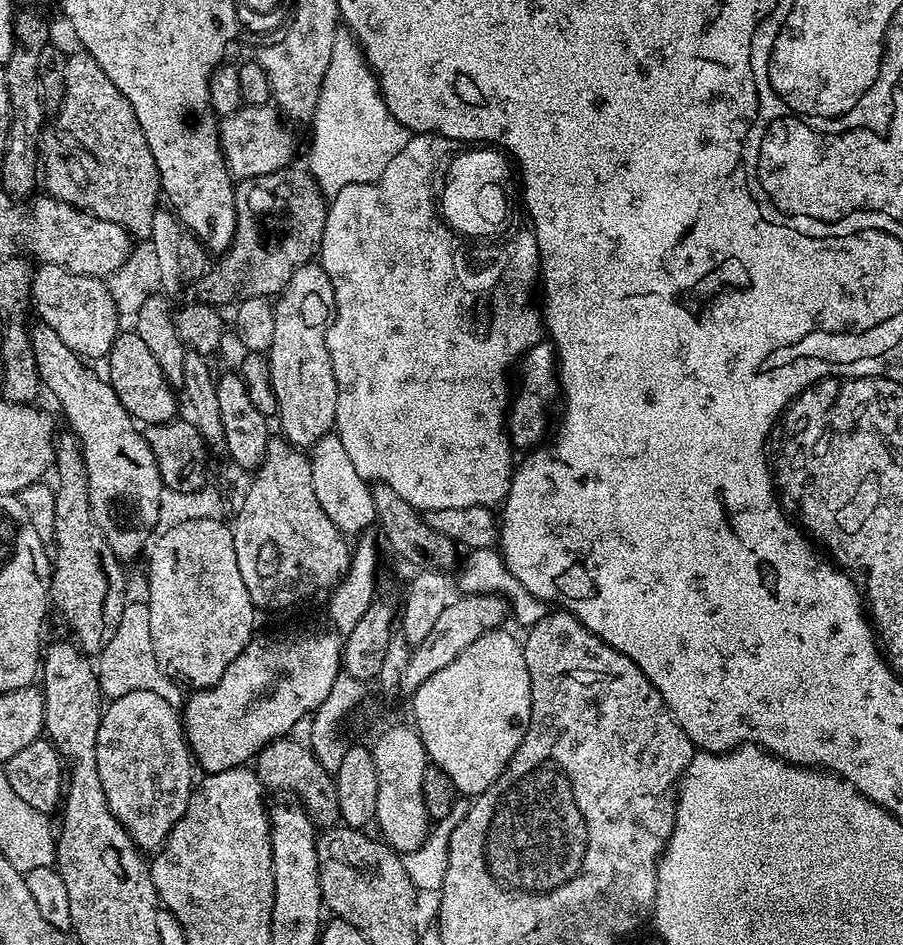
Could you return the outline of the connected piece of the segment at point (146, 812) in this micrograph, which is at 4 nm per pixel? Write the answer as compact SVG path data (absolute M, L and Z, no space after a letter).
M134 690L113 699L108 705L103 709L96 739L98 778L102 778L102 790L106 792L106 802L114 818L118 818L120 825L128 831L137 848L152 854L163 845L173 826L184 817L192 797L194 761L184 736L182 716L170 702L150 690Z

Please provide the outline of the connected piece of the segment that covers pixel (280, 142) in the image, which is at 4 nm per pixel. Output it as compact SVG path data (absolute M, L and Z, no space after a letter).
M268 104L242 106L234 114L219 121L220 149L228 172L233 178L237 181L256 182L262 176L284 171L293 163L292 155L296 152L296 140L283 122L285 123L281 113Z

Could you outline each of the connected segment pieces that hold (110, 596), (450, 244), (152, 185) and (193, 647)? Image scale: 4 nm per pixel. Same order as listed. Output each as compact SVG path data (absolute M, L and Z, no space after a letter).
M71 434L57 435L54 440L54 472L60 475L60 481L55 481L54 491L54 538L51 543L56 547L51 553L52 561L52 591L51 603L60 611L60 616L72 627L71 635L75 643L85 653L99 654L115 632L115 628L122 618L122 612L126 605L124 598L124 576L120 573L121 565L116 555L110 550L106 538L102 538L102 530L94 522L94 514L90 510L90 494L86 482L86 470L80 443Z
M412 134L412 135L409 135L409 138L408 138L408 141L407 141L407 142L406 142L406 146L402 146L402 150L398 150L398 154L394 154L394 159L392 159L392 161L390 161L390 166L386 166L386 170L382 170L382 174L381 174L381 175L380 175L380 177L379 177L379 178L378 178L378 179L376 179L376 183L374 183L374 184L351 184L351 185L350 185L350 186L342 186L342 190L338 190L338 194L337 194L337 195L336 195L336 196L334 196L334 197L331 197L331 200L330 200L330 203L329 203L329 205L328 205L328 217L327 217L327 218L326 218L326 226L325 226L325 227L324 227L324 229L323 229L323 230L322 230L322 242L321 242L321 243L320 243L320 250L319 250L319 253L318 253L318 263L320 263L320 264L321 264L321 266L323 266L323 267L324 267L324 269L325 269L325 270L326 270L326 274L330 274L330 282L331 282L331 283L332 283L332 285L333 285L333 286L334 286L334 302L335 302L335 303L336 303L336 315L335 315L335 316L333 316L333 317L332 317L332 325L331 325L331 326L330 326L330 330L329 330L329 331L328 331L328 333L327 333L327 334L326 334L326 346L327 346L327 347L328 347L328 349L329 349L329 350L330 350L330 362L331 362L331 363L332 363L332 369L333 369L333 370L334 370L334 382L335 382L335 383L336 383L336 426L335 426L335 429L334 429L334 432L335 432L335 435L338 435L338 436L340 436L340 437L341 437L341 438L342 438L342 446L346 446L346 451L348 451L348 453L350 453L350 459L352 459L352 461L353 461L353 462L354 462L354 470L358 470L358 474L362 474L362 478L363 478L363 479L364 479L364 480L366 480L366 481L369 481L369 482L375 482L375 483L378 483L378 484L385 484L385 485L386 485L386 486L391 486L391 488L392 488L392 489L393 489L393 490L395 490L395 491L396 491L396 493L398 493L398 498L402 498L402 499L403 499L403 500L405 500L405 501L406 501L406 502L410 502L410 506L414 506L414 507L415 507L415 508L416 508L416 509L417 509L417 510L450 510L450 509L451 509L451 508L469 508L469 507L470 507L470 506L482 506L482 507L483 507L483 508L487 508L487 507L489 507L489 506L496 506L496 505L499 505L499 504L500 504L500 503L501 503L501 502L503 502L503 501L504 501L504 500L505 500L505 498L506 498L506 497L508 497L508 488L509 488L509 487L510 487L510 485L512 485L512 474L513 474L513 471L514 471L514 459L513 459L513 460L512 460L512 455L514 455L514 449L513 449L513 447L512 447L512 442L511 442L511 440L509 440L509 439L508 439L508 430L507 430L507 427L506 427L506 413L507 413L507 410L508 410L508 406L509 406L509 403L510 403L510 384L509 384L509 388L508 388L508 367L510 367L510 366L511 366L511 364L512 364L512 367L513 367L513 365L515 365L515 364L516 364L516 363L517 363L517 361L519 361L519 359L520 359L520 357L521 357L521 356L523 356L523 355L524 355L524 353L525 353L525 352L529 352L529 350L531 350L531 349L532 349L532 348L533 348L533 347L534 347L534 346L535 346L535 345L536 345L536 344L539 344L539 343L541 343L541 340L542 340L542 316L541 316L541 313L540 313L540 312L539 312L539 311L538 311L538 308L537 308L537 305L536 305L536 308L535 308L535 306L534 306L534 305L532 305L532 304L528 304L528 303L530 303L530 302L531 302L531 300L532 300L532 291L534 291L534 290L535 290L535 288L536 288L536 291L537 291L537 288L538 288L538 281L539 281L539 278L540 278L540 251L539 251L539 250L538 250L538 246L537 246L537 245L536 245L536 236L535 236L535 234L533 234L533 233L532 233L532 232L531 232L531 231L530 231L530 230L524 230L524 232L520 232L520 233L518 233L518 234L517 234L517 236L516 236L516 237L514 237L514 238L513 238L513 240L508 240L508 241L506 241L506 242L505 242L505 244L496 244L496 243L500 243L500 242L488 242L488 243L484 243L484 242L468 242L468 243L464 243L464 242L462 242L462 240L461 240L461 237L460 237L460 236L459 236L459 235L457 235L457 233L455 233L455 232L453 232L453 231L452 231L452 229L451 229L451 228L449 228L449 227L448 227L448 225L447 225L447 224L445 224L445 223L444 223L444 221L443 221L443 219L442 219L442 217L441 217L441 215L440 215L440 213L439 213L439 211L438 211L438 200L437 200L437 197L436 197L436 196L435 196L435 195L434 195L434 188L433 188L433 192L432 192L432 140L433 140L433 137L432 137L432 136L431 136L431 135L428 135L428 134Z
M76 50L68 57L60 109L40 136L40 162L42 184L52 199L114 222L133 238L150 236L151 222L162 200L154 154L150 154L146 134L142 134L130 102L86 51Z
M219 518L182 522L159 533L149 554L146 603L158 668L194 690L216 685L255 633L256 607L239 573L231 527Z

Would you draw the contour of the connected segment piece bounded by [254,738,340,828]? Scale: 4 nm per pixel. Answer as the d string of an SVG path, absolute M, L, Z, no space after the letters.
M288 738L271 740L268 745L254 757L254 771L260 783L269 791L296 794L297 801L305 812L321 827L333 827L340 820L340 807L335 777L323 768L322 763L312 752Z

